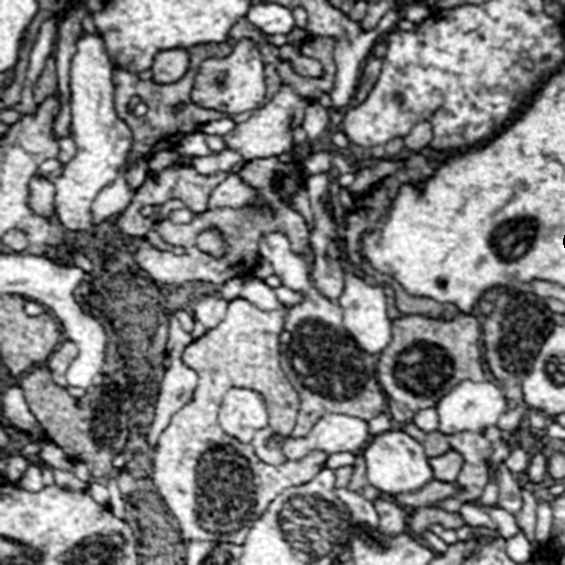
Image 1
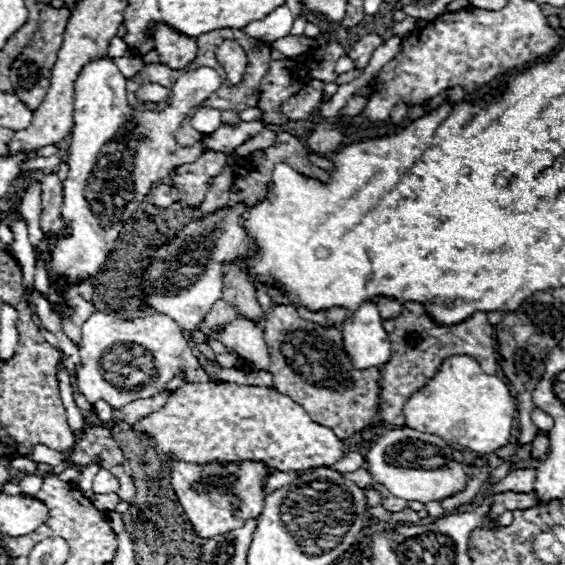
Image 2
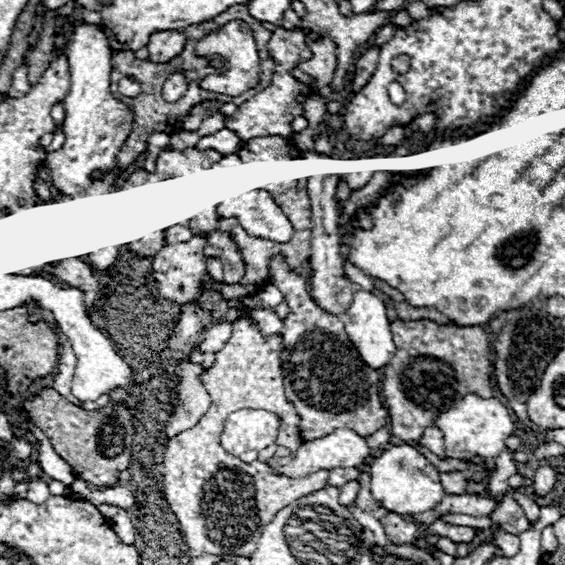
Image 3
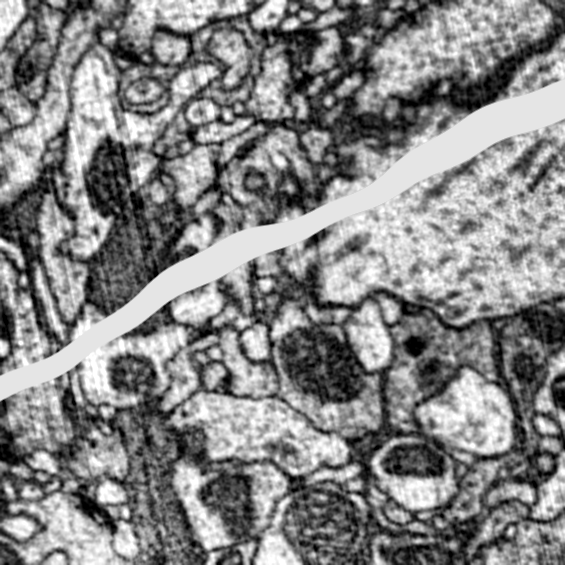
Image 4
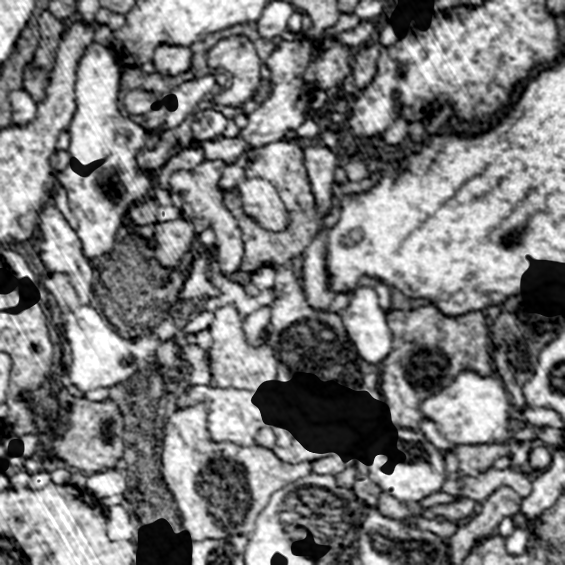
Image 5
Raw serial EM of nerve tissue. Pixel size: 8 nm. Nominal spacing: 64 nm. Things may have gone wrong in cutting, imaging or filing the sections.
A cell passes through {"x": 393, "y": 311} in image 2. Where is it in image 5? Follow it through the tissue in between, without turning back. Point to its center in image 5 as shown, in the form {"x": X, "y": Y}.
{"x": 385, "y": 298}

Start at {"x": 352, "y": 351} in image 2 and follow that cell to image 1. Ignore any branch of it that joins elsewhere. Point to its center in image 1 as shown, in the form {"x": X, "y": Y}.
{"x": 364, "y": 308}

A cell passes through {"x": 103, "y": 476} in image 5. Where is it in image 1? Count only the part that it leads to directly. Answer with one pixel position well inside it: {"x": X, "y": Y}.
{"x": 127, "y": 484}

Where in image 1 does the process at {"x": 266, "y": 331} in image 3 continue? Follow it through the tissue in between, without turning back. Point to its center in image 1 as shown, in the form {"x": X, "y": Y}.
{"x": 264, "y": 298}

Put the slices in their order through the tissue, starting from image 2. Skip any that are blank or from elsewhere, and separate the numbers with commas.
2, 4, 5, 3, 1

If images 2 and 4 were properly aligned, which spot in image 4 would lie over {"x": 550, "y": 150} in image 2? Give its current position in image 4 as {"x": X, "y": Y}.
{"x": 559, "y": 169}

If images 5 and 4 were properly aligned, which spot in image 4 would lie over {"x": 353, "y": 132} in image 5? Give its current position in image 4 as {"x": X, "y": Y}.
{"x": 348, "y": 121}

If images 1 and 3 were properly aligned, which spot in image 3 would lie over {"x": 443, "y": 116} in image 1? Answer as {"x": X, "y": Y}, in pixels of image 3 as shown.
{"x": 441, "y": 110}

